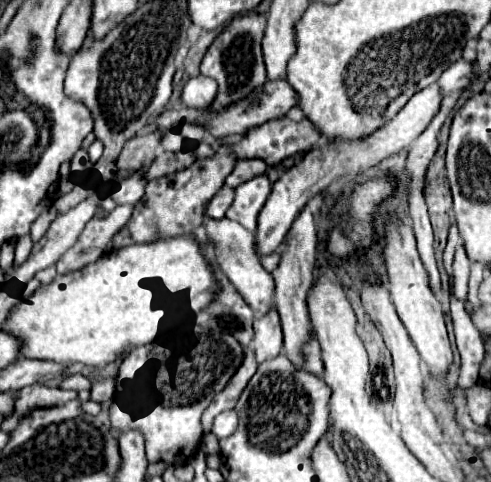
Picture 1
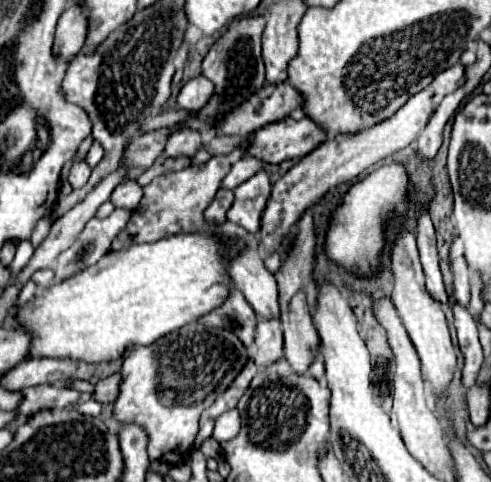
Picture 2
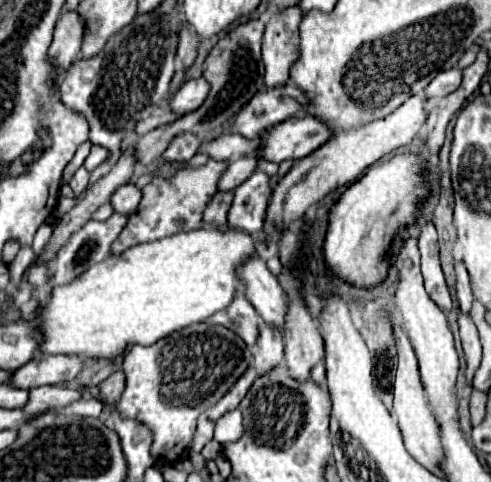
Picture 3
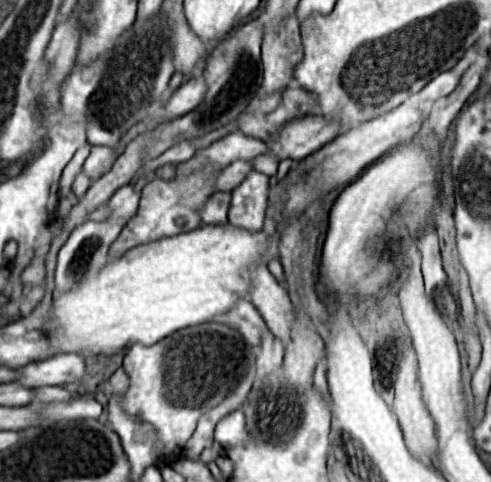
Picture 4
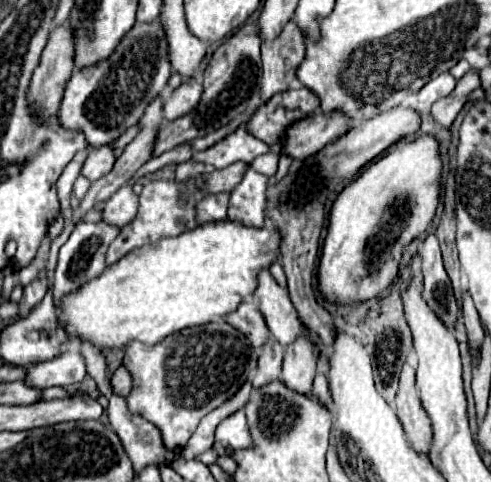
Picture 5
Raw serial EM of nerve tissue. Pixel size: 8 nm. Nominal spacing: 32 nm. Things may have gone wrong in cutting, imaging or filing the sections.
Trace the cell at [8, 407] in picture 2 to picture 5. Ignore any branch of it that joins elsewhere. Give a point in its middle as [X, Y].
[6, 394]

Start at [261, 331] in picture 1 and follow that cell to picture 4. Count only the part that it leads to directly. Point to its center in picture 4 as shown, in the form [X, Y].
[269, 361]

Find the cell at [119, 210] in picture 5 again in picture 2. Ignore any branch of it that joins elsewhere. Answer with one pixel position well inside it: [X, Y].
[129, 195]

